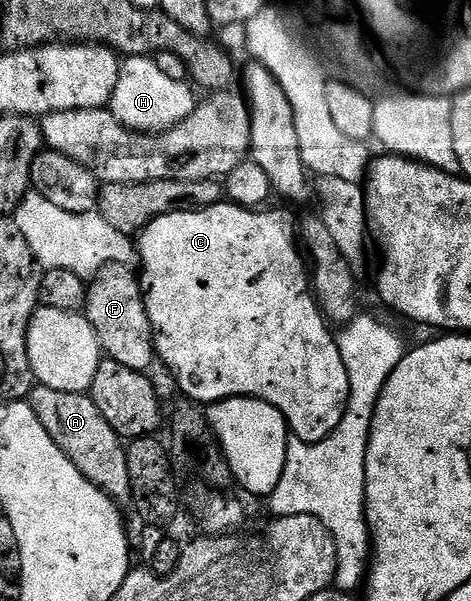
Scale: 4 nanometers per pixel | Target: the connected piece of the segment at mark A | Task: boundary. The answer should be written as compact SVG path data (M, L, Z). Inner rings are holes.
M35 386L31 389L29 403L41 426L45 426L49 438L89 483L116 502L126 501L130 497L129 466L124 441L113 430L113 426L101 418L101 412L90 395Z

